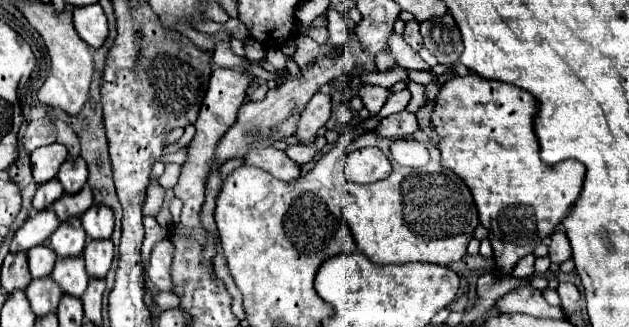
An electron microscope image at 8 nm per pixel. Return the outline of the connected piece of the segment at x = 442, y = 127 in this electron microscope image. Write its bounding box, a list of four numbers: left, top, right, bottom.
[432,74,586,278]

